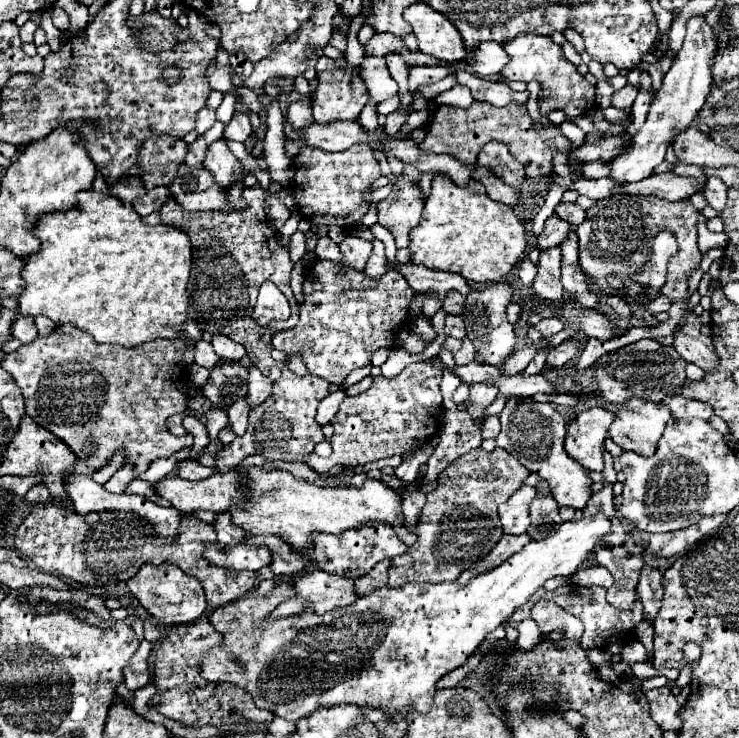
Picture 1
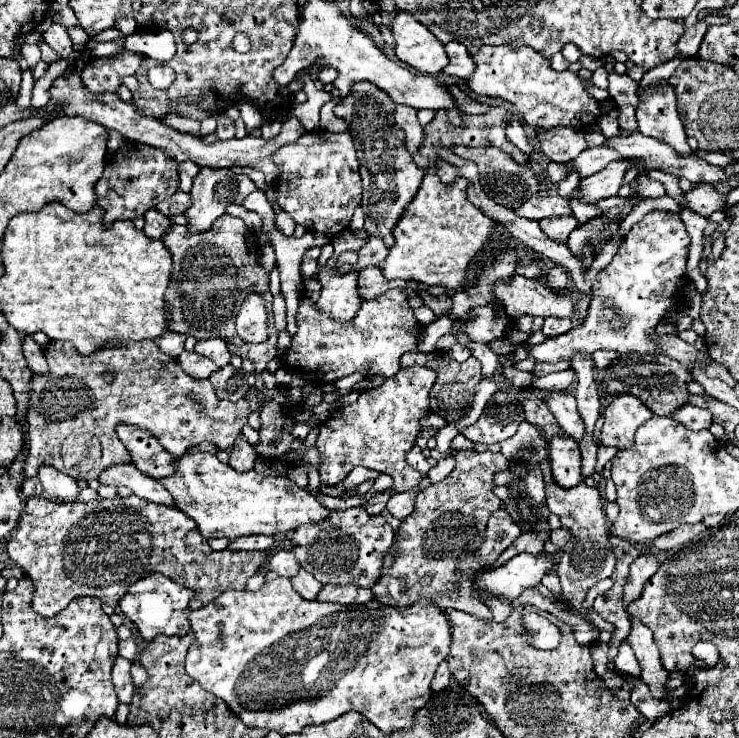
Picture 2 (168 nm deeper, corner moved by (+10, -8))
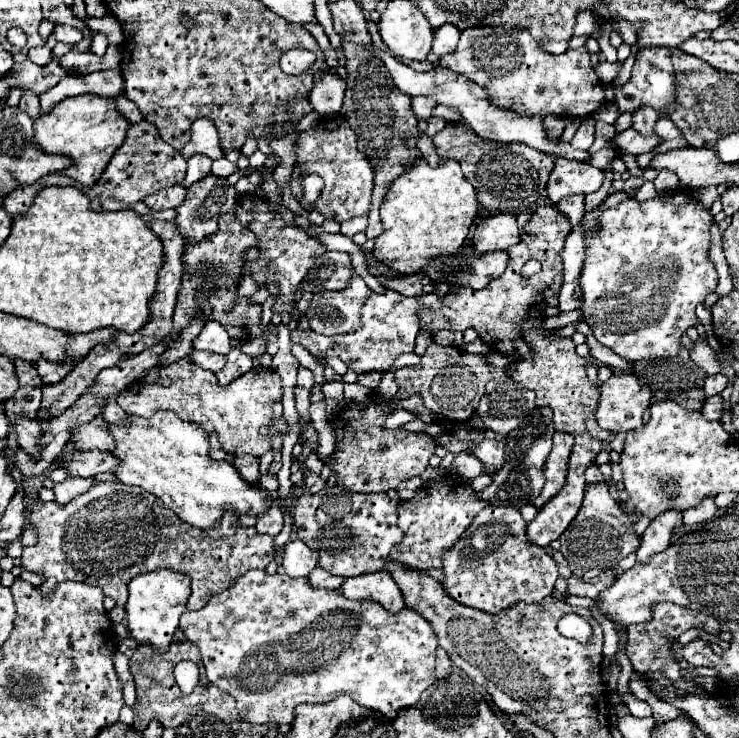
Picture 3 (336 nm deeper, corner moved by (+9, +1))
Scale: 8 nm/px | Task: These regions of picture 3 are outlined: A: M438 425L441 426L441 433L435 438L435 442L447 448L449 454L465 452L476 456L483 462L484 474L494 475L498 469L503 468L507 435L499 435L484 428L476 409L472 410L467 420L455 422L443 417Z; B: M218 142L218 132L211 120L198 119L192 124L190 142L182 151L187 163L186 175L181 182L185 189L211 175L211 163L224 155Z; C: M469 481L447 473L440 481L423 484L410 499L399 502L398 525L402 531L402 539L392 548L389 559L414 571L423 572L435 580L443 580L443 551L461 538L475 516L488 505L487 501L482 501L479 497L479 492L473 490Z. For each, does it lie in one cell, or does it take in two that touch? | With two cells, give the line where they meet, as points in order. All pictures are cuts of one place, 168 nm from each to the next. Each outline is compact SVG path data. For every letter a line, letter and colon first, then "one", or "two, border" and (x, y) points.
A: one
B: two, border (186, 160), (197, 153), (203, 153), (213, 160)
C: one

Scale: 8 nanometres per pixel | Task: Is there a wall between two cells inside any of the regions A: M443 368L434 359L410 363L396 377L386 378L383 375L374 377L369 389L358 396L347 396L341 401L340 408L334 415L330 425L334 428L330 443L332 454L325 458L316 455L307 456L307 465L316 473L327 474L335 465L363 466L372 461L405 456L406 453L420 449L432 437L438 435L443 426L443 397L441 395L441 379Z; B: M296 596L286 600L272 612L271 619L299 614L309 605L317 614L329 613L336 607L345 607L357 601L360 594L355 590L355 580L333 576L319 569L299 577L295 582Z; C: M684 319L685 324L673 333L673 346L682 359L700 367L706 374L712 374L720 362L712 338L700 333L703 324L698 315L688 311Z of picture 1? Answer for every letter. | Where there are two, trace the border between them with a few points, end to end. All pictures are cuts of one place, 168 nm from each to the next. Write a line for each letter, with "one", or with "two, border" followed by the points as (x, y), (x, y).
A: one
B: one
C: one

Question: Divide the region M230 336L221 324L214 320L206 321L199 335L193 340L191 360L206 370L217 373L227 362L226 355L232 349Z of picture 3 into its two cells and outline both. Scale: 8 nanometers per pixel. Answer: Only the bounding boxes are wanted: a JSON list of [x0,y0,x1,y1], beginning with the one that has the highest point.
[[193,320,232,355],[190,350,227,373]]

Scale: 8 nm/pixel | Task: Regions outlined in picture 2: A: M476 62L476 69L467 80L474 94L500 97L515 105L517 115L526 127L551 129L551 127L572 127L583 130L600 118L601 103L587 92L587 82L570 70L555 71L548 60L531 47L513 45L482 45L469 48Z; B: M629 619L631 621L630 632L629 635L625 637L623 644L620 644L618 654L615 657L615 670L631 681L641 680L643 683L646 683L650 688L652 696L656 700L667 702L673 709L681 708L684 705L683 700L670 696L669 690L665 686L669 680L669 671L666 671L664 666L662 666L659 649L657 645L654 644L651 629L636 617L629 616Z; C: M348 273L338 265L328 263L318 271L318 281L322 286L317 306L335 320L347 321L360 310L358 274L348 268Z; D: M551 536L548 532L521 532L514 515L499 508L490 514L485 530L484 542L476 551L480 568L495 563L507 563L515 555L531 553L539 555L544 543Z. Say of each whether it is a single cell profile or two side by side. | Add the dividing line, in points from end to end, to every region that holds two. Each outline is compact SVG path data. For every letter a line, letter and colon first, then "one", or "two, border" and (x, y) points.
A: one
B: two, border (623, 644), (626, 643), (633, 651), (636, 663), (640, 668), (639, 679)
C: one
D: two, border (521, 532), (496, 558), (498, 561)

